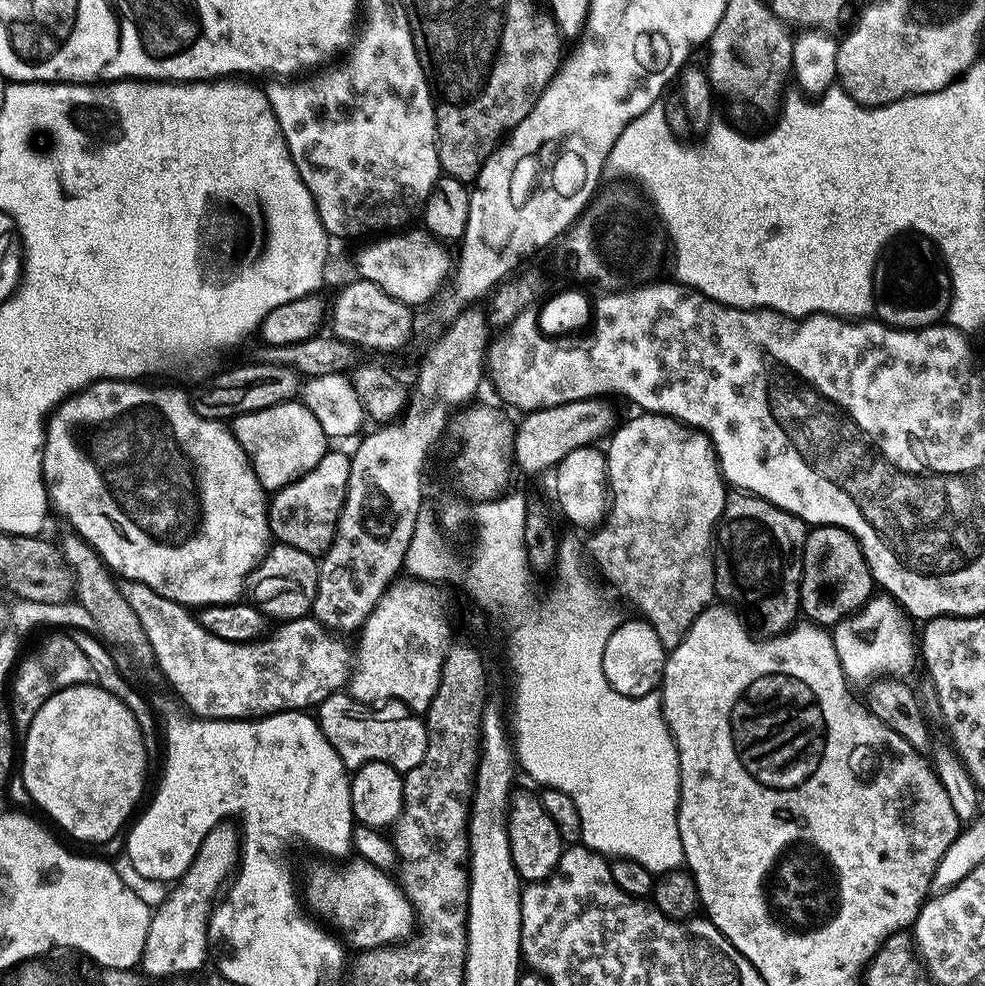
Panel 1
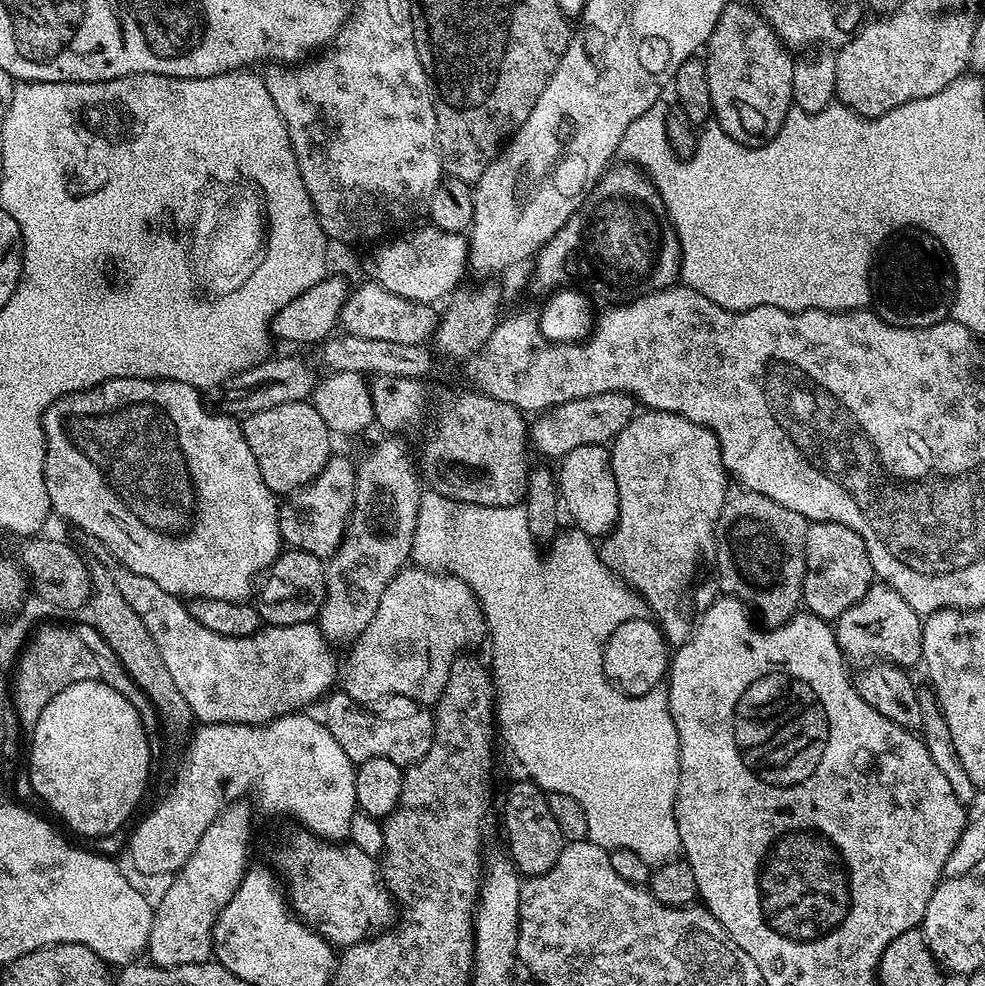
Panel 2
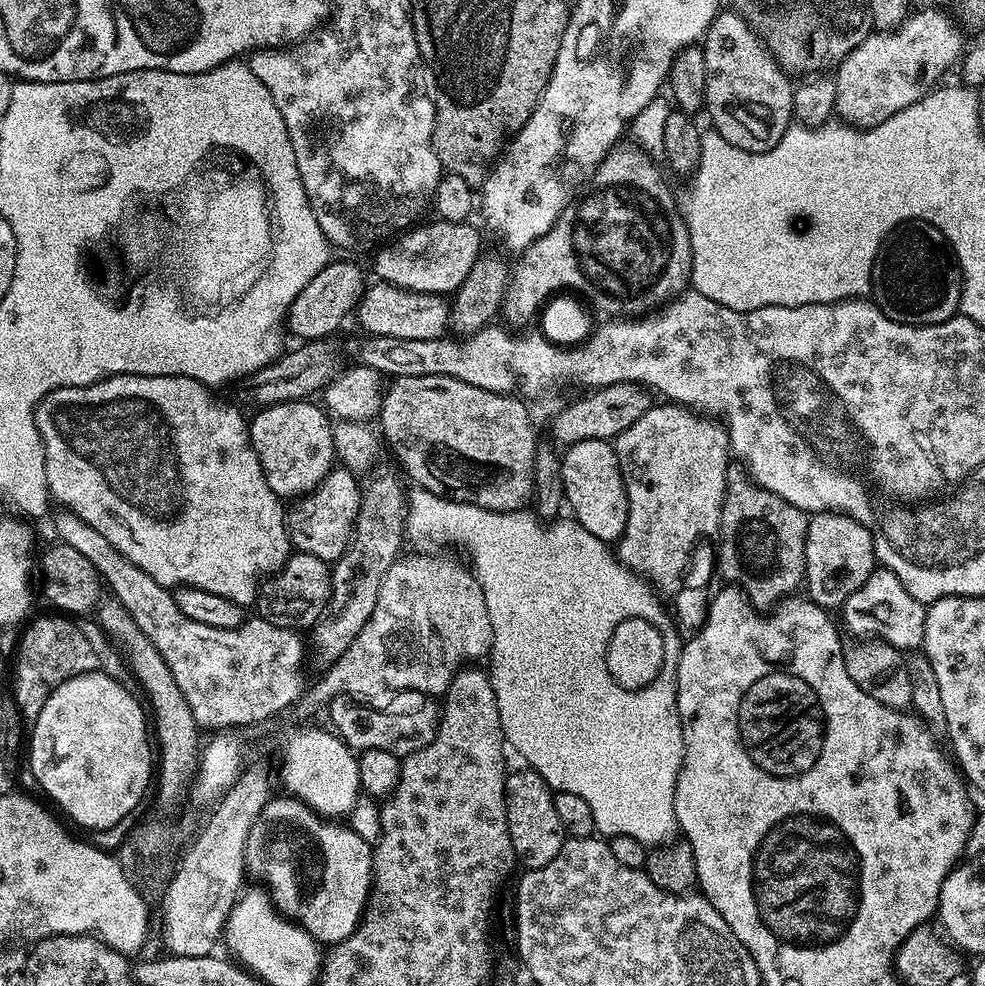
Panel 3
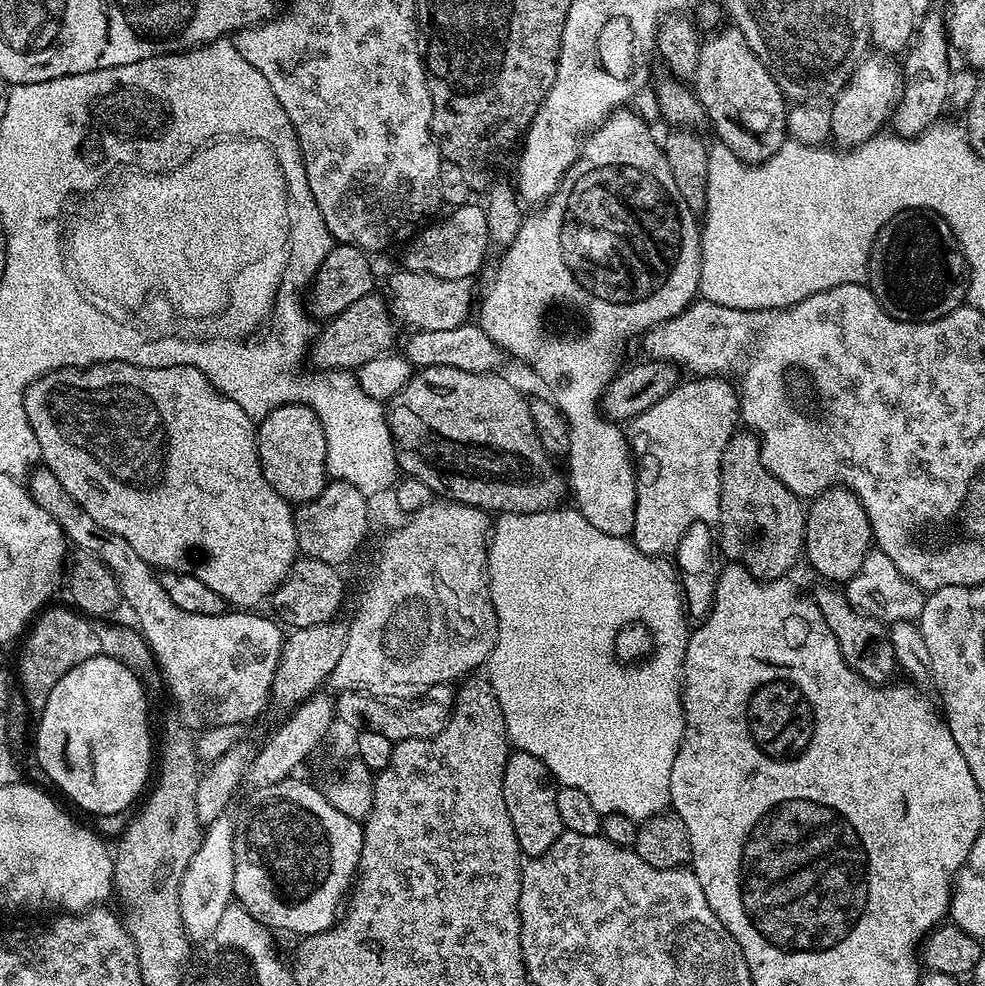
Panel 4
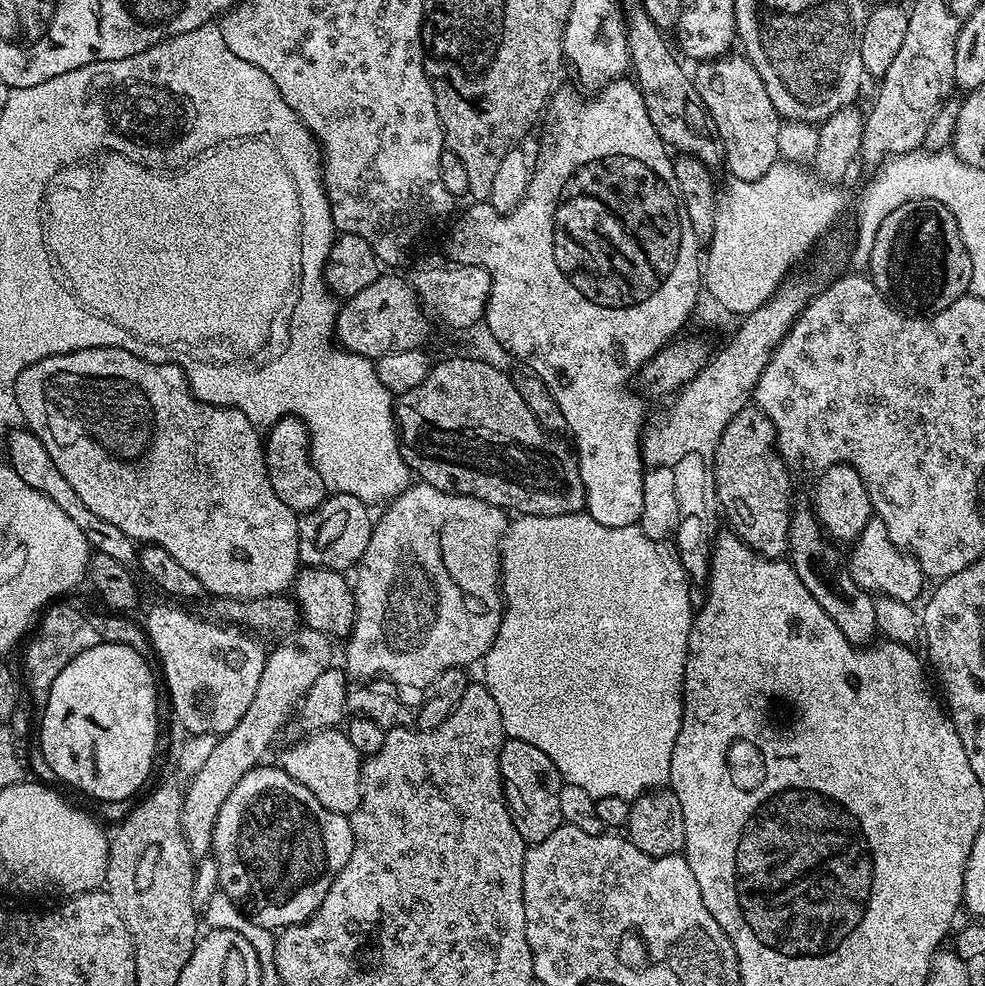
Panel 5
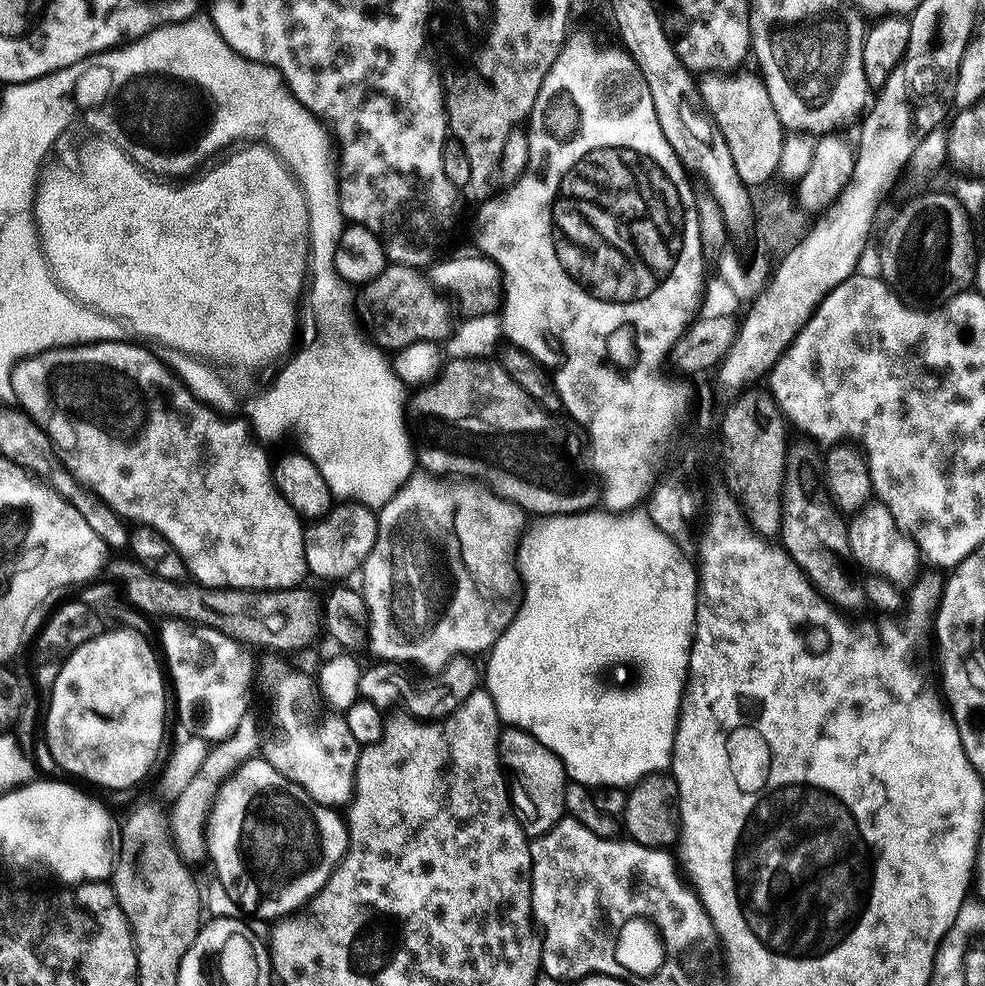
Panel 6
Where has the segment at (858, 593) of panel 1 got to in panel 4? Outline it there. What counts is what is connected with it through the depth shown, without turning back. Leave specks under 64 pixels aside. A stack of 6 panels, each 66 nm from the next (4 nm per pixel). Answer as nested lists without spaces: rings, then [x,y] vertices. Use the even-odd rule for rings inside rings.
[[[833,486],[821,492],[807,505],[804,517],[804,552],[806,560],[824,580],[844,586],[858,574],[866,554],[873,547],[870,518],[856,495],[843,486]]]

